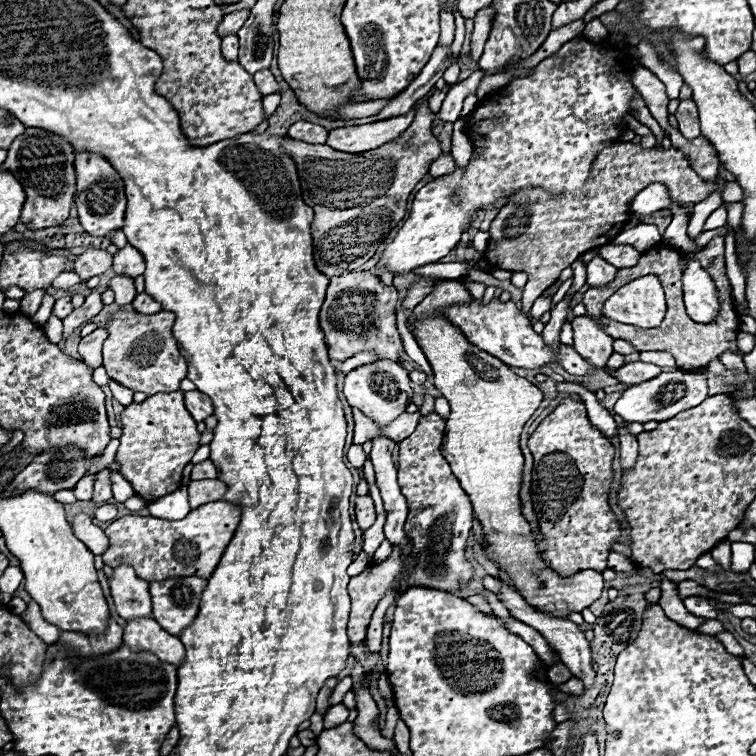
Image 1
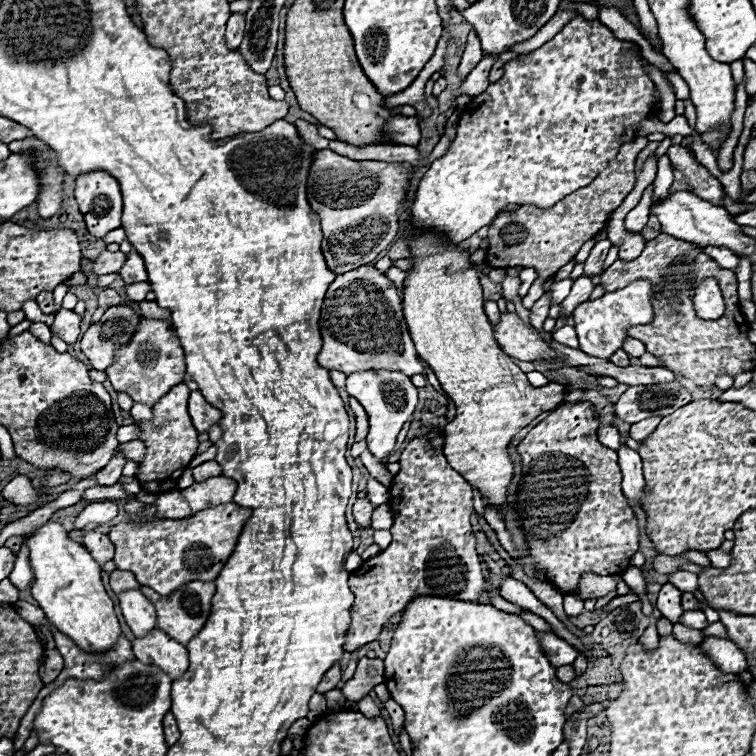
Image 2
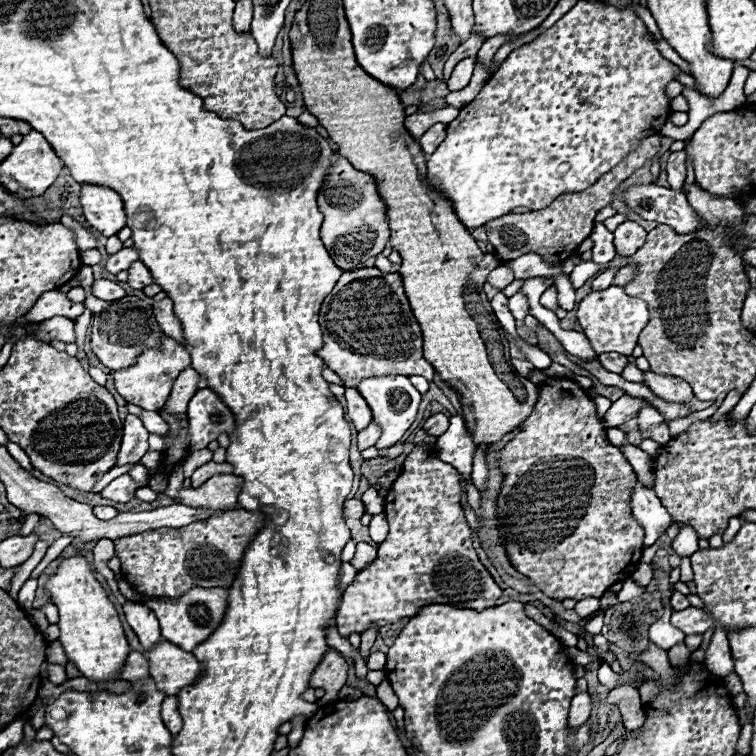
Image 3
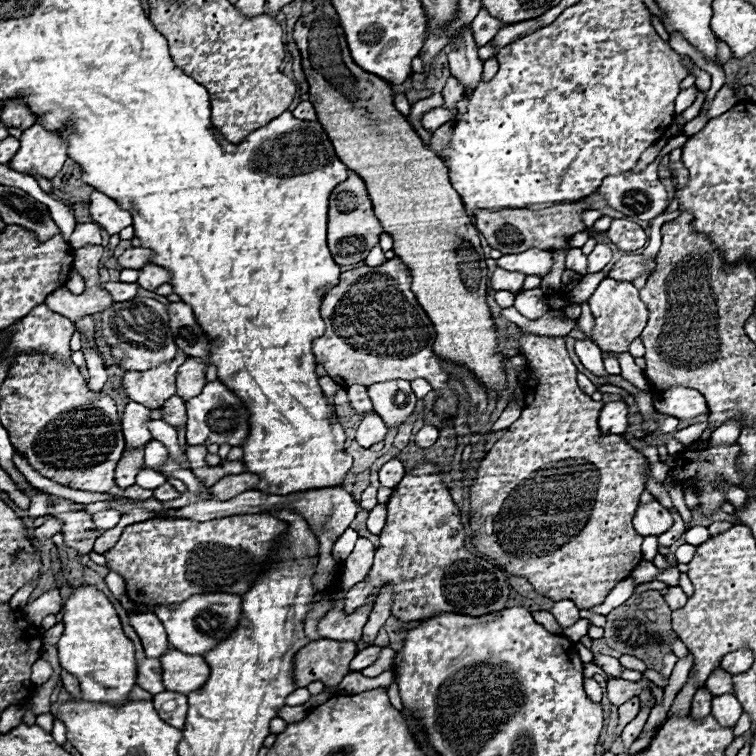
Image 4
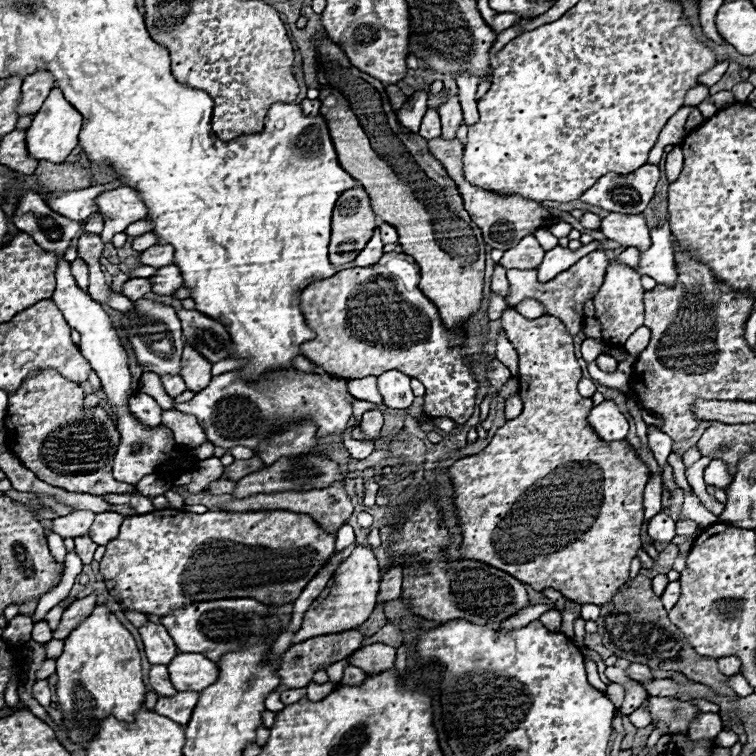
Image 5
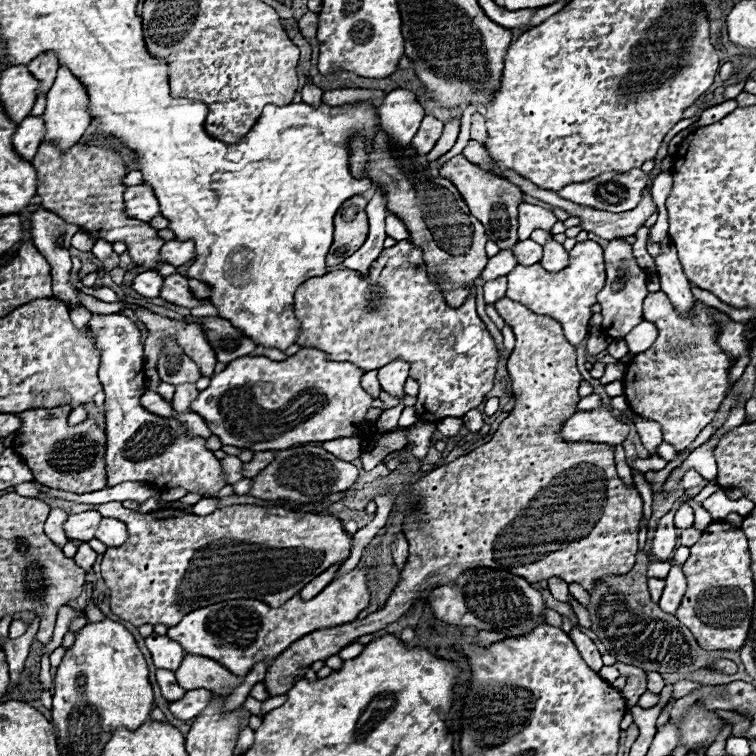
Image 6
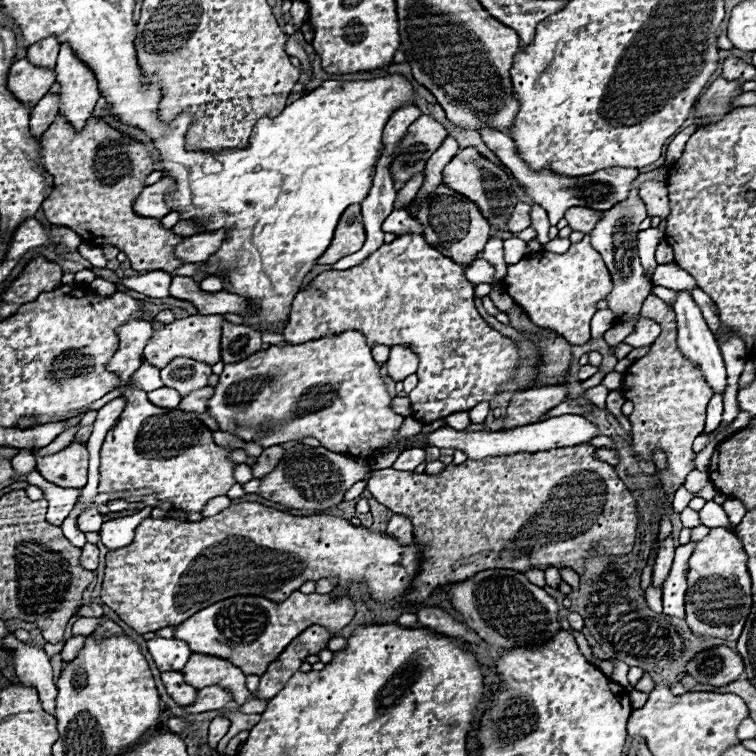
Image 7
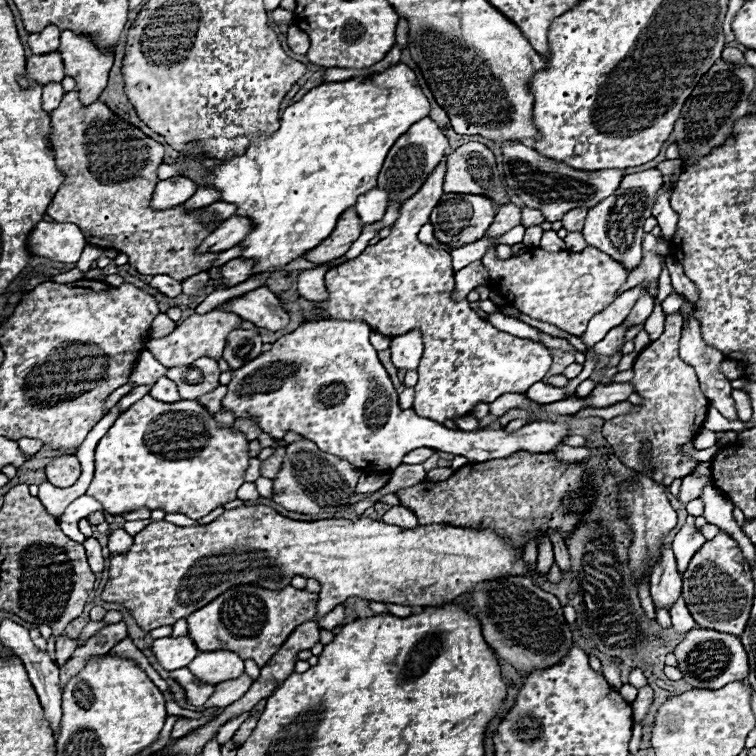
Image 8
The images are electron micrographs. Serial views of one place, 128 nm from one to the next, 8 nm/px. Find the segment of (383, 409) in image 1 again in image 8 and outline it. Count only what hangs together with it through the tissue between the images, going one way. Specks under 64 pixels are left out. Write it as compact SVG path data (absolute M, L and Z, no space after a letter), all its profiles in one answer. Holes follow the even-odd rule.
M408 332L404 336L392 338L390 344L392 362L398 370L416 370L422 356L422 336L420 332Z

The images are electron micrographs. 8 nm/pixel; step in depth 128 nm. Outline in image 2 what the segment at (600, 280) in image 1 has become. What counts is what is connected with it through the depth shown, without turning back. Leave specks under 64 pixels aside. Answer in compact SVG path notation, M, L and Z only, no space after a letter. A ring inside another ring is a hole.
M606 238L606 240L598 240L588 256L588 260L584 262L584 276L588 278L594 278L594 276L600 276L604 272L604 260L606 260L606 254L610 250L612 242Z

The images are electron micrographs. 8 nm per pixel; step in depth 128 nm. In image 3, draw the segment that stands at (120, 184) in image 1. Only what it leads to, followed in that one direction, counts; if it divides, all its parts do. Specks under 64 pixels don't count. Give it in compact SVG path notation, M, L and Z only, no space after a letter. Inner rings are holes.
M82 184L80 202L84 208L86 222L92 230L104 236L114 236L126 226L124 204L118 192L106 186Z

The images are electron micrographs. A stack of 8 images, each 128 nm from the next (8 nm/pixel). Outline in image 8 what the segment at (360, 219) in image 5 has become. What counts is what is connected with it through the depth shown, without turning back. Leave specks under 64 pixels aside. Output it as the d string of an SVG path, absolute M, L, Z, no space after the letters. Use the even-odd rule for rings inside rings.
M348 208L338 218L334 232L320 246L316 246L312 252L308 252L306 260L314 262L314 264L326 264L330 260L344 256L348 252L348 248L352 246L352 242L360 236L360 232L362 232L362 222L356 216L356 210Z

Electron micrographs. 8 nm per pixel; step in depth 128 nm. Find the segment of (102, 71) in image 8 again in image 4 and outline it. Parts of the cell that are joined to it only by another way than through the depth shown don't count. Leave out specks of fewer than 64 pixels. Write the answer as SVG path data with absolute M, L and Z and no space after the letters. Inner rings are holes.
M40 124L24 130L20 136L20 148L10 160L10 168L26 176L42 176L52 180L66 162L66 144L54 132L44 130Z

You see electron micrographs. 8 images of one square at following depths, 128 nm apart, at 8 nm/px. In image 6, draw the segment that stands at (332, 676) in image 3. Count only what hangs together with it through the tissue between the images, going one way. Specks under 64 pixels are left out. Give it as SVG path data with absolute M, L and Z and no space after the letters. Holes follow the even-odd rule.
M508 298L498 300L494 306L516 336L516 348L508 358L508 372L516 400L514 410L498 426L490 442L478 446L466 456L456 458L450 464L436 468L434 472L412 484L412 494L420 496L420 508L416 512L410 512L404 520L404 534L410 544L410 556L404 570L400 572L402 580L396 586L394 594L388 598L382 610L366 616L364 620L356 620L336 628L322 628L296 640L296 644L290 644L266 672L264 684L272 696L286 694L298 680L302 680L306 676L302 668L306 670L318 660L336 656L344 646L356 642L360 636L374 634L396 622L414 604L420 592L456 580L456 576L460 576L466 568L502 568L526 578L530 584L538 584L556 576L568 584L580 584L590 594L602 578L624 576L632 570L634 556L638 552L638 530L642 520L640 492L636 490L636 486L626 486L618 478L614 464L614 446L592 442L566 442L560 436L562 424L578 410L576 406L580 402L578 384L582 382L582 376L576 368L574 346L568 344L556 320L548 316L536 316L534 312L528 312L528 308L524 308L522 304L516 304ZM548 552L550 558L520 560L520 556L536 556Z

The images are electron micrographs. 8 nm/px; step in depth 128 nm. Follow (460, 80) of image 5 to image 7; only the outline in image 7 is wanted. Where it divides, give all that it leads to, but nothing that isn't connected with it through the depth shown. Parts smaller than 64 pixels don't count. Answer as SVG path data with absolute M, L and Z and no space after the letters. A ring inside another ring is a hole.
M480 128L478 130L484 144L502 160L502 164L506 164L514 178L520 180L522 184L522 190L534 198L536 204L540 204L542 208L546 208L548 216L550 216L550 224L556 226L562 218L564 218L564 212L572 206L588 206L588 208L596 208L596 210L610 210L614 208L618 202L624 202L632 190L632 182L636 180L639 174L637 169L633 168L620 168L612 167L606 168L606 170L599 170L592 176L580 176L580 178L564 178L564 176L556 176L556 174L550 174L548 170L544 172L532 172L516 154L516 146L514 142L510 140L510 136L506 136L504 132L498 132L494 128Z

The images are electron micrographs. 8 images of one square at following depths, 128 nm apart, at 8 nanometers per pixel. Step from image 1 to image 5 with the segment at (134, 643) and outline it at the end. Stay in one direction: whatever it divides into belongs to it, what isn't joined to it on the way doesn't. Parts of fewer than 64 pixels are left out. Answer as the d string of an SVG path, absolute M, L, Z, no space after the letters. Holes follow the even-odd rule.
M178 652L174 656L174 660L168 664L168 672L170 682L180 692L184 690L202 692L218 678L218 666L212 660L200 654L184 654L184 652Z

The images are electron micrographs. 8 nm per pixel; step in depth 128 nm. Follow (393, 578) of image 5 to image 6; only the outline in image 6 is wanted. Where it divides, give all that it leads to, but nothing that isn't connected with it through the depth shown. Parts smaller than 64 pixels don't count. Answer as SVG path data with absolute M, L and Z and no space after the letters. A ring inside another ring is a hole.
M398 534L394 544L392 544L392 556L394 556L396 568L402 570L404 564L406 564L406 558L408 558L408 542L406 542L406 538L402 534Z

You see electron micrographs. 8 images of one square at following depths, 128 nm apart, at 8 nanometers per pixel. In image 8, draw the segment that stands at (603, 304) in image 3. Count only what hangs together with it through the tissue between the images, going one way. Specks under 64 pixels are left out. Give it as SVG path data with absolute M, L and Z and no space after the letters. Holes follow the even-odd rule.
M656 168L624 176L620 188L612 196L608 196L608 200L602 200L600 204L596 204L596 208L588 210L588 218L582 230L588 246L606 252L610 258L620 262L628 272L636 270L642 262L642 234L644 234L642 226L644 220L652 216L652 204L656 200L656 192L662 186L662 182L664 182L662 172L658 172Z

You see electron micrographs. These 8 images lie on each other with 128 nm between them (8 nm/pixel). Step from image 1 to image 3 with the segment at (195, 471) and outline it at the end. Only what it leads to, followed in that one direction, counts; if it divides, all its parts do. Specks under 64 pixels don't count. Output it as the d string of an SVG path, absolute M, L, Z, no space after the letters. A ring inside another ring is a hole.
M208 462L208 464L200 466L200 468L196 468L196 472L192 474L192 486L198 488L198 486L204 484L208 478L212 478L212 476L216 476L216 474L230 474L230 472L232 472L232 466L230 466L228 462L222 462L222 464L218 464L218 462Z

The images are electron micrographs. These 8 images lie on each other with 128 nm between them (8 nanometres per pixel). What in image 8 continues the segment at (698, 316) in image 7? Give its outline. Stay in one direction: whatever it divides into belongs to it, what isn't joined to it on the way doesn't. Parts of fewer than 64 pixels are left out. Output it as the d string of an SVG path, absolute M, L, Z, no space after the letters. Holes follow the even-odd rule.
M694 312L688 316L688 320L684 320L684 326L682 326L682 338L680 338L680 344L678 344L678 352L680 352L680 358L696 370L698 380L700 380L700 388L702 388L704 394L708 396L710 406L718 408L722 416L726 416L726 418L730 418L730 420L736 420L734 400L732 400L732 396L730 396L732 386L730 386L730 380L720 372L720 362L722 362L726 356L702 340L700 322L698 322L698 318L694 316Z

